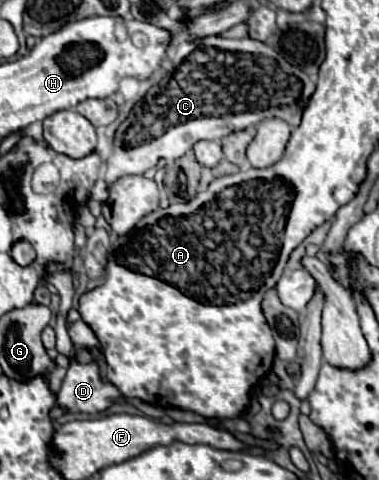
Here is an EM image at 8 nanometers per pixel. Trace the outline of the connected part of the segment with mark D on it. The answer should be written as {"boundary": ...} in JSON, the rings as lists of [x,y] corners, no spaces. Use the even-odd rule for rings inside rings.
{"boundary":[[[71,360],[67,368],[67,376],[57,394],[57,408],[65,408],[67,412],[85,412],[97,414],[105,412],[113,400],[119,398],[119,388],[111,384],[99,370],[97,360],[77,362]]]}

